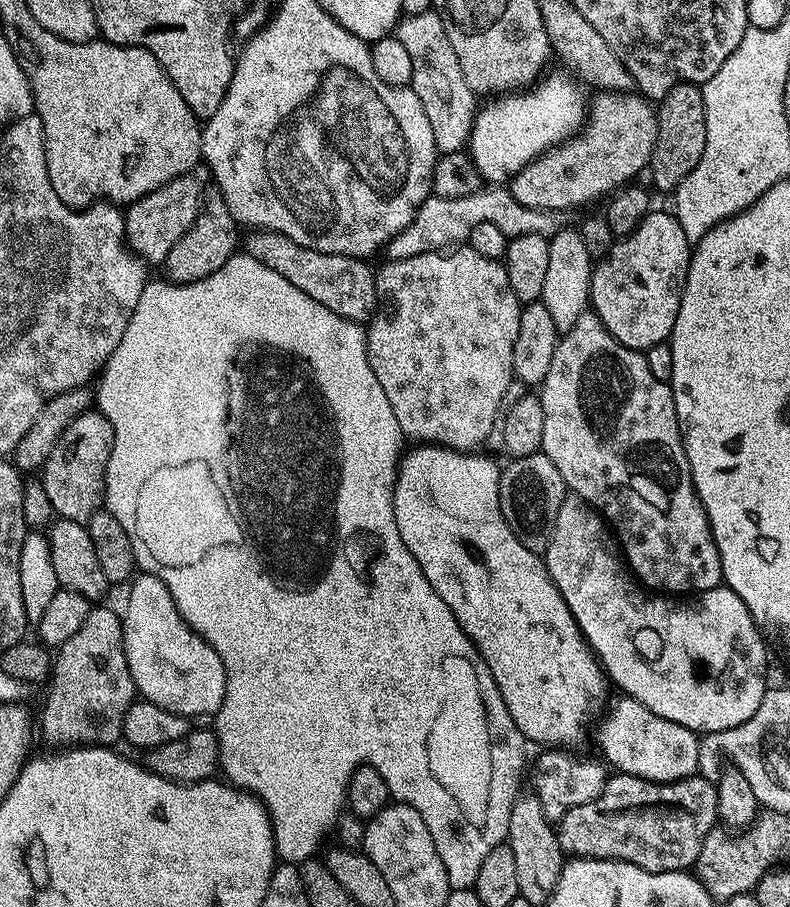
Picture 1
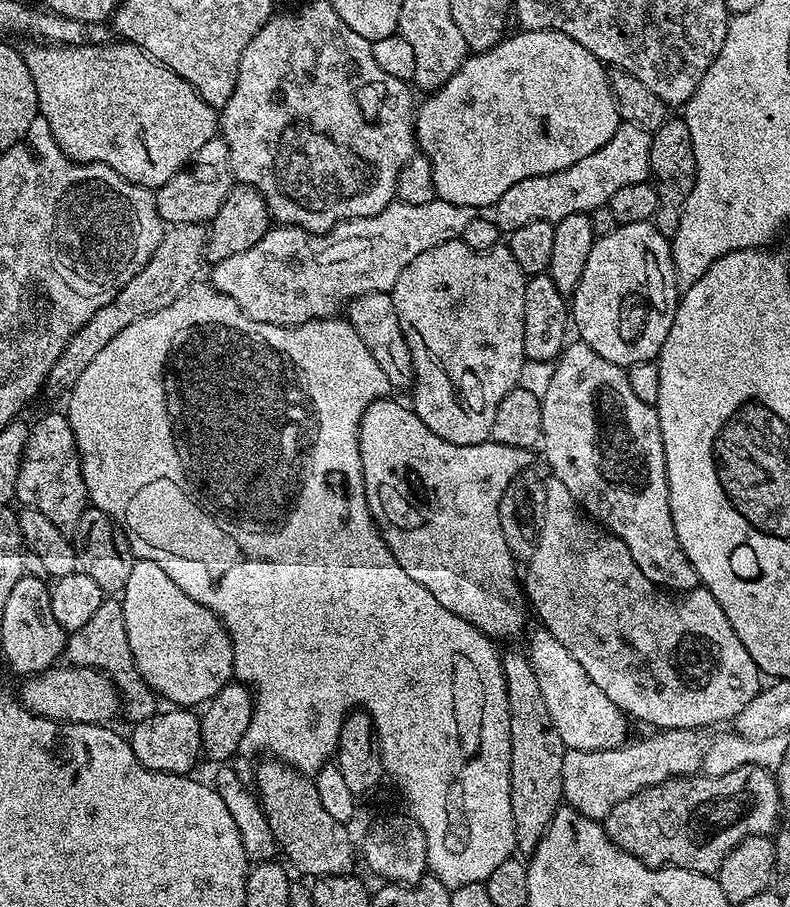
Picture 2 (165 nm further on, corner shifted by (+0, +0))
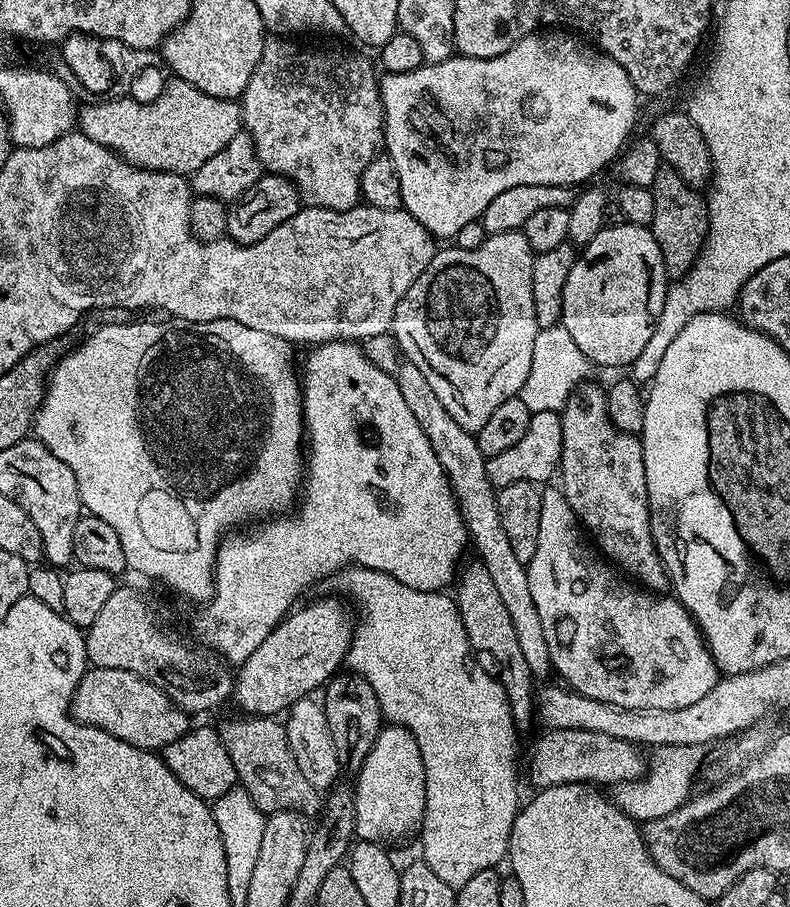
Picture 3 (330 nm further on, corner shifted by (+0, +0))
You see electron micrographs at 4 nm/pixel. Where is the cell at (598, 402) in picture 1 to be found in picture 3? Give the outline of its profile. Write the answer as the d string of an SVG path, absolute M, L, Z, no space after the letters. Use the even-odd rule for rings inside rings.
M585 382L581 384L579 390L571 396L560 412L562 454L560 455L558 469L558 477L560 476L561 480L559 483L562 485L566 502L570 502L570 506L580 520L581 525L590 533L595 547L621 573L627 574L633 581L643 585L645 589L656 594L667 593L670 588L668 568L658 554L650 530L644 445L639 435L623 432L614 426L614 422L608 413L608 398L605 389L592 383Z

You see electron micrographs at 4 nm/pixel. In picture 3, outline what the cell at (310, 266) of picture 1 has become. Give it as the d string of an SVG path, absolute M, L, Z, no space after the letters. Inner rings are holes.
M404 362L401 363L400 369L395 369L394 375L398 382L398 390L402 390L402 399L410 409L410 414L414 414L414 419L418 421L418 426L430 438L430 446L434 446L434 454L438 454L438 462L442 462L442 470L448 476L449 482L452 483L452 491L456 494L456 501L460 503L460 513L464 519L464 524L468 528L468 536L471 547L476 547L479 563L486 566L494 586L498 589L498 594L502 597L502 603L506 606L510 618L514 621L514 631L518 637L518 643L522 649L522 654L526 657L526 666L530 666L533 677L540 678L547 672L553 671L550 650L546 646L546 638L542 630L542 614L538 614L538 606L534 606L534 594L530 594L530 578L528 577L527 567L518 562L514 550L510 547L510 538L506 538L506 530L502 530L502 518L498 514L498 502L496 501L497 489L494 487L491 477L490 468L486 463L486 458L478 450L478 442L473 433L466 431L454 418L450 418L450 410L442 406L442 401L438 399L438 394L430 387L430 382L426 382L426 374L418 370L418 366Z

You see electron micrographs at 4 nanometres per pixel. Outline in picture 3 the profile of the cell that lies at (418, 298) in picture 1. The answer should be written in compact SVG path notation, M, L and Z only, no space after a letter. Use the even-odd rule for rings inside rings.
M520 230L488 236L482 242L482 246L478 246L478 250L462 250L455 246L449 246L445 252L444 249L437 251L430 266L426 266L426 270L422 270L422 274L418 274L414 286L410 286L410 290L406 290L402 302L398 302L398 310L392 319L391 335L396 336L397 346L404 351L403 359L407 363L418 366L418 370L422 370L422 374L426 374L426 382L430 382L434 394L438 394L442 406L446 406L446 410L450 410L450 418L454 418L454 422L458 422L458 426L462 426L473 434L482 430L482 426L486 426L490 414L494 414L494 410L498 410L498 406L502 406L502 402L506 402L506 398L519 396L522 386L526 382L526 374L530 374L530 358L534 358L534 338L541 330L534 318L533 255L530 242L526 242L523 231Z

